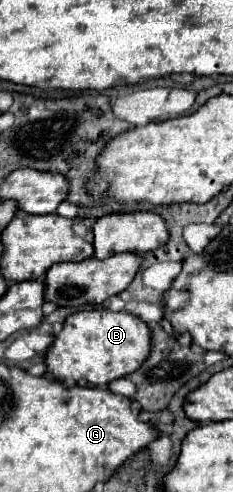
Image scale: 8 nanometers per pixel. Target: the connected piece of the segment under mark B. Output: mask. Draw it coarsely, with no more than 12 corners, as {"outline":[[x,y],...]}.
{"outline":[[75,311],[43,363],[93,387],[139,369],[151,333],[137,315]]}

